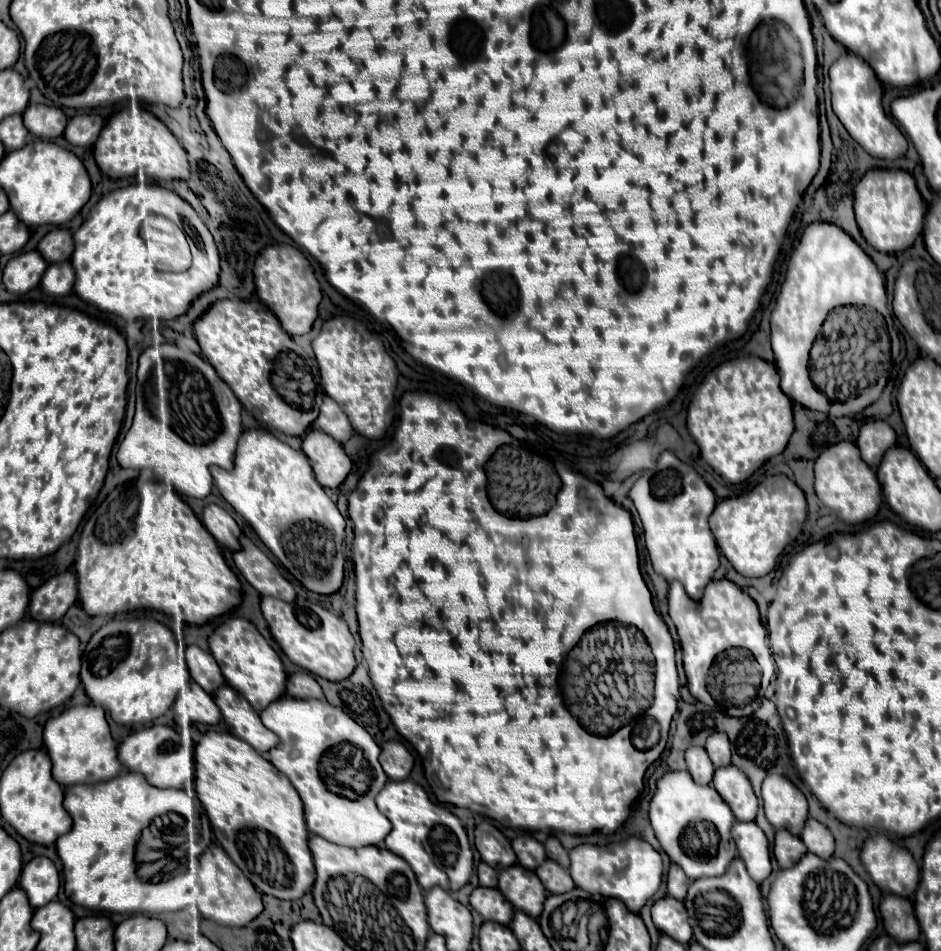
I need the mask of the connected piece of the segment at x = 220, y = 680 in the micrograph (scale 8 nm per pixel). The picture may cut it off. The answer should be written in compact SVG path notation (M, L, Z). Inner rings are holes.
M188 646L186 664L188 664L192 680L198 686L202 686L208 694L214 694L224 684L224 676L220 674L220 668L210 652L200 650L198 646Z

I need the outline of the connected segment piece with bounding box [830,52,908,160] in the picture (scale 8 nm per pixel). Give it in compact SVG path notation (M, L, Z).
M846 54L832 64L830 70L832 108L848 134L874 158L896 160L908 152L908 142L896 124L886 116L882 106L882 82L876 78L872 68L856 54Z

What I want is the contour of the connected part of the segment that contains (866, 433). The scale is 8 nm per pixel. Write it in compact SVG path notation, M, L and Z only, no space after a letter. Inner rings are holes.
M870 420L868 424L862 424L856 446L862 454L862 460L868 462L868 466L878 468L884 454L892 446L896 446L896 442L898 442L898 438L890 424L882 422L882 420Z

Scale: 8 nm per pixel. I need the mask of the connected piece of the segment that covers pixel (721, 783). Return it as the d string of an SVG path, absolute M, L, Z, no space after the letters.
M722 766L714 772L714 788L730 804L736 820L754 822L758 810L758 798L754 796L748 776L736 766Z

